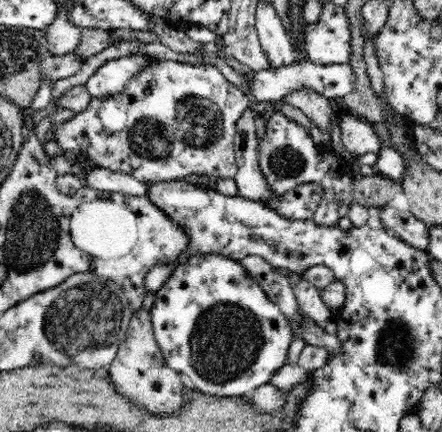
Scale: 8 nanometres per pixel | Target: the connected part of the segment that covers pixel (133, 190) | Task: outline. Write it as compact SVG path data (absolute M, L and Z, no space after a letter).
M94 169L92 173L84 175L84 185L92 187L102 193L120 193L132 197L146 197L146 183L140 183L132 175L118 175L114 171Z

